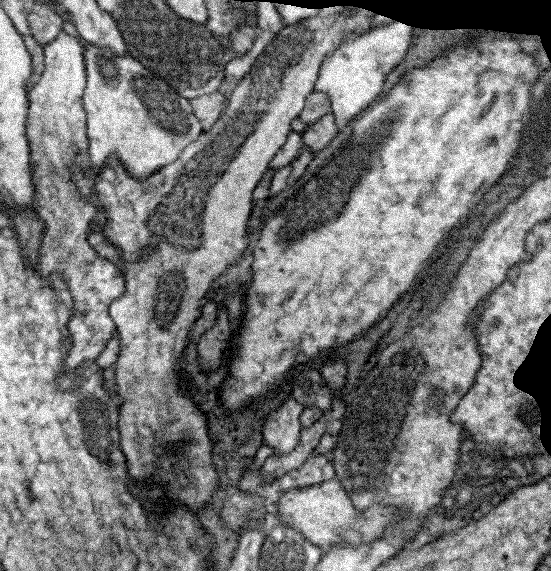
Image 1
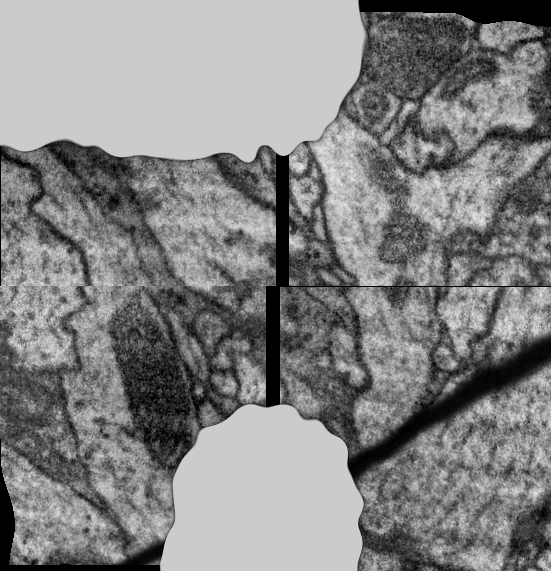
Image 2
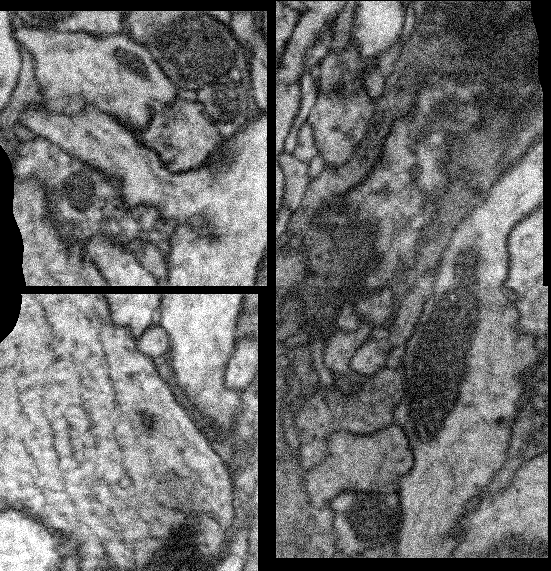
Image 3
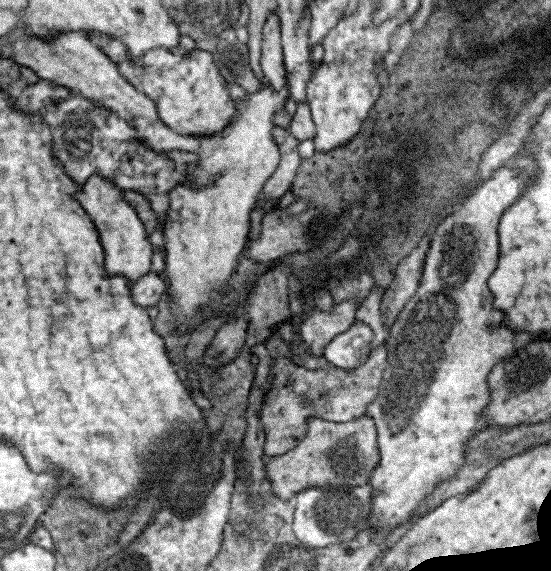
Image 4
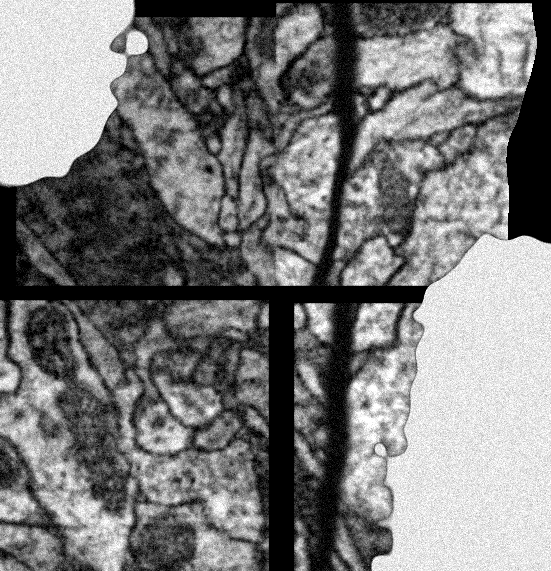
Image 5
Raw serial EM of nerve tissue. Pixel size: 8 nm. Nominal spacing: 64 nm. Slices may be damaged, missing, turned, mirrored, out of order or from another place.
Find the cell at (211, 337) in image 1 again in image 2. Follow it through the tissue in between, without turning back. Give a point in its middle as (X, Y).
(343, 344)

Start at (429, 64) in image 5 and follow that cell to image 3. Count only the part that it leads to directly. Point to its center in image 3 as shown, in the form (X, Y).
(76, 71)

